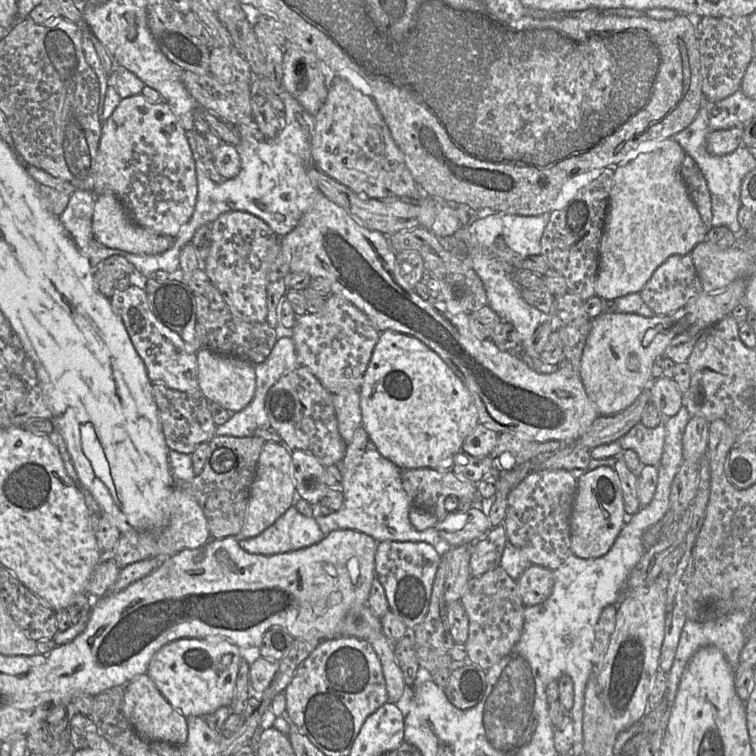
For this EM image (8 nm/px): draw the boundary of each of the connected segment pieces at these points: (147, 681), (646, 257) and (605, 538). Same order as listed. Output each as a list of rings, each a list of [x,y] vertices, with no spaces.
[[[147,673],[125,685],[123,712],[135,732],[143,739],[174,746],[182,746],[187,741],[187,718],[170,705]]]
[[[669,138],[641,144],[634,155],[613,167],[613,187],[599,246],[599,266],[595,283],[595,295],[599,298],[615,300],[630,293],[639,293],[667,258],[690,254],[697,244],[706,240],[708,230],[681,175],[684,157],[682,147]]]
[[[600,466],[577,479],[570,515],[571,551],[582,559],[599,558],[612,547],[627,521],[619,478],[613,468]]]

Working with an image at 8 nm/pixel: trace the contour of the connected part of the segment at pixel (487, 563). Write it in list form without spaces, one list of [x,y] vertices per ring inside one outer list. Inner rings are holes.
[[[504,523],[491,528],[487,534],[471,545],[469,562],[472,577],[500,566],[500,560],[508,541]]]

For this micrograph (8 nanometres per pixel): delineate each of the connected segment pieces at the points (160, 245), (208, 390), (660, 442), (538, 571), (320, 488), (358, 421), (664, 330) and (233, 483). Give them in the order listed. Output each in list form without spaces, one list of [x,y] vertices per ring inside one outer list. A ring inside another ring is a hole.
[[[112,192],[96,195],[92,216],[92,231],[94,238],[102,245],[133,254],[157,255],[168,250],[174,243],[174,238],[158,234],[148,228],[134,223],[122,201]]]
[[[202,347],[197,353],[199,390],[209,402],[215,402],[235,413],[243,410],[253,399],[256,388],[255,365],[230,356],[217,354]]]
[[[664,421],[656,428],[646,428],[640,422],[619,439],[622,450],[637,453],[642,466],[658,466],[665,441]]]
[[[531,564],[516,581],[518,595],[525,606],[544,602],[552,592],[554,573],[547,568]]]
[[[291,451],[291,459],[291,476],[298,496],[312,506],[320,505],[329,489],[325,483],[326,467],[304,451]]]
[[[342,390],[333,395],[333,404],[338,431],[343,441],[348,445],[352,441],[355,431],[362,426],[360,391]]]
[[[738,278],[715,293],[700,293],[669,315],[647,318],[632,313],[602,312],[592,319],[582,353],[580,378],[599,416],[613,415],[630,406],[644,389],[648,389],[655,359],[664,356],[668,347],[691,340],[725,316],[731,315],[738,304],[744,303],[746,287],[747,280]]]
[[[215,435],[208,443],[209,451],[201,473],[191,482],[176,483],[179,483],[178,488],[193,496],[199,504],[205,515],[211,538],[235,537],[244,525],[251,485],[265,441],[256,436]]]

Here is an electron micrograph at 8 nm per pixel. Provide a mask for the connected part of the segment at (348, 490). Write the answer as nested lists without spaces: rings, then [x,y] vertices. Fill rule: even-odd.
[[[366,450],[360,464],[342,475],[344,504],[338,511],[328,516],[316,516],[315,520],[326,536],[334,530],[352,529],[363,532],[378,543],[383,541],[438,540],[435,527],[423,531],[416,530],[410,520],[409,512],[413,507],[402,485],[402,469],[383,457],[379,451]]]

